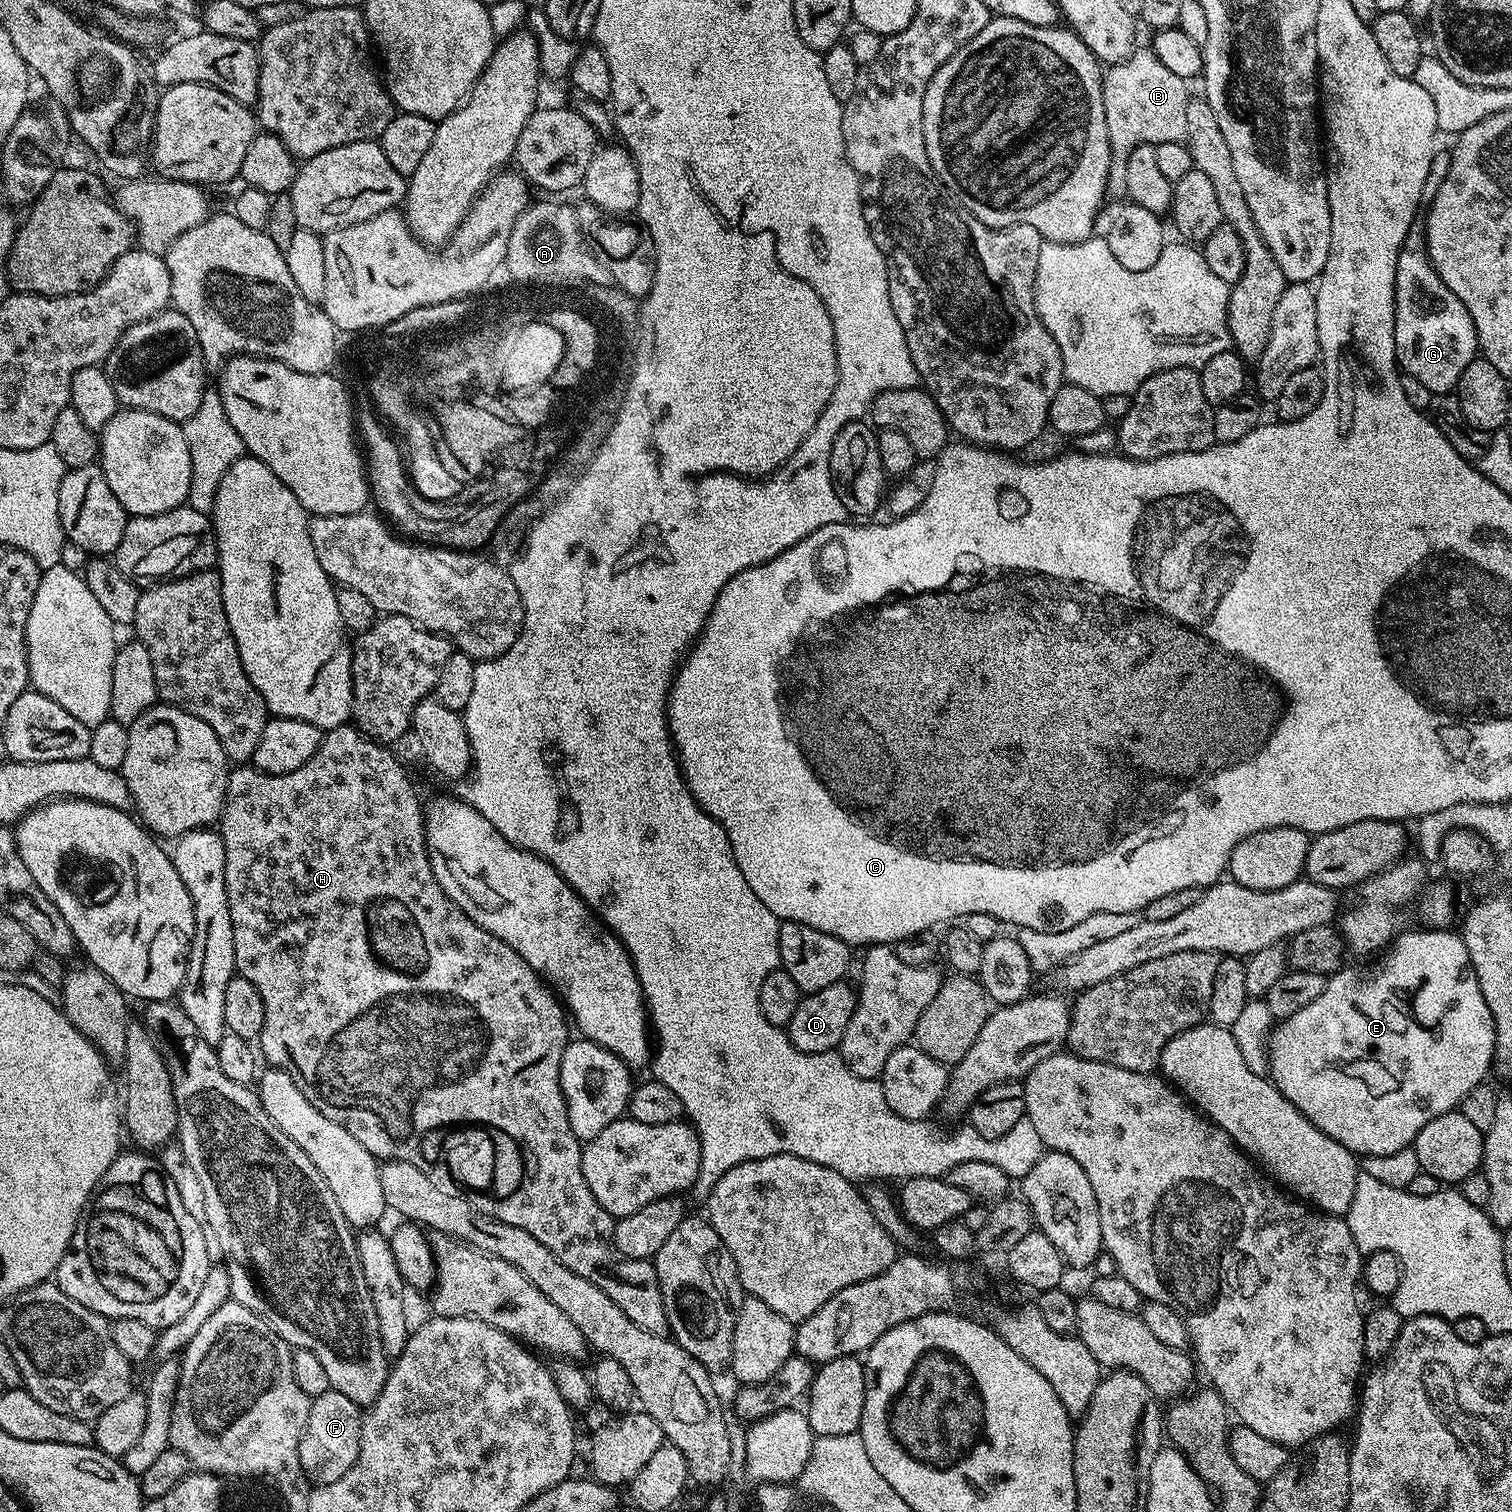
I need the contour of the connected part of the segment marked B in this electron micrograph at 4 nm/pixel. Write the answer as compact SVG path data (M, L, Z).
M1150 50L1133 51L1122 62L1111 65L1103 73L1104 109L1107 138L1111 144L1111 162L1106 194L1120 200L1127 195L1126 162L1138 144L1158 145L1162 142L1186 141L1186 106L1190 99L1189 85L1178 74L1166 70Z

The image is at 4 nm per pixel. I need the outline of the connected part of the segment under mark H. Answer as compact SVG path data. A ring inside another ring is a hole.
M347 723L337 728L327 729L324 732L324 741L320 743L318 750L310 758L310 762L298 766L298 770L290 770L270 776L266 772L257 770L255 766L236 766L228 773L228 792L224 796L224 811L220 813L218 831L226 846L226 898L230 906L230 919L234 930L236 972L245 976L250 982L254 982L258 994L262 994L262 1006L266 1010L266 1018L262 1022L262 1034L258 1038L259 1055L263 1059L265 1056L271 1067L283 1068L284 1071L291 1074L296 1085L302 1090L302 1094L306 1094L306 1098L310 1098L312 1105L322 1114L326 1114L326 1118L330 1118L330 1122L338 1122L338 1126L350 1130L350 1134L354 1134L354 1138L358 1138L358 1142L362 1142L362 1146L366 1146L366 1150L370 1150L370 1154L375 1156L377 1161L401 1160L402 1162L410 1162L419 1168L427 1169L428 1164L436 1164L439 1160L444 1160L449 1174L464 1187L461 1188L463 1195L468 1197L468 1201L479 1212L492 1217L493 1220L501 1220L510 1226L518 1226L522 1230L534 1234L534 1238L538 1238L538 1242L542 1242L542 1246L546 1246L563 1264L570 1270L574 1270L574 1274L586 1278L586 1282L594 1282L594 1286L598 1286L598 1290L602 1290L606 1294L606 1298L610 1298L610 1302L614 1302L614 1306L618 1306L618 1310L622 1310L622 1314L626 1314L626 1318L630 1318L630 1322L634 1322L634 1326L642 1326L642 1330L646 1330L650 1334L665 1335L669 1331L668 1315L664 1313L664 1300L660 1296L660 1283L658 1282L655 1263L652 1260L620 1258L617 1259L617 1264L612 1264L608 1268L608 1255L613 1255L614 1252L612 1243L614 1217L600 1205L598 1198L594 1198L594 1194L590 1194L590 1186L586 1186L586 1178L582 1174L582 1142L576 1137L570 1126L566 1098L562 1094L562 1086L560 1085L560 1063L570 1039L570 1033L568 1033L570 1020L566 1015L566 1009L558 999L557 993L545 981L541 980L540 975L513 948L506 946L506 942L502 942L502 938L494 938L494 934L490 934L485 928L478 926L478 922L470 919L444 893L442 886L436 881L432 873L428 847L424 841L425 809L422 804L420 808L420 800L416 797L416 788L412 785L407 770L400 765L399 758L388 748L391 747L365 736L359 728Z

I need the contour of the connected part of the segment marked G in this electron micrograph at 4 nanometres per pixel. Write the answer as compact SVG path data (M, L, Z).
M1405 246L1396 267L1396 321L1394 342L1399 367L1434 394L1448 394L1462 378L1462 370L1477 359L1478 345L1474 322L1466 306L1442 282L1423 247Z

